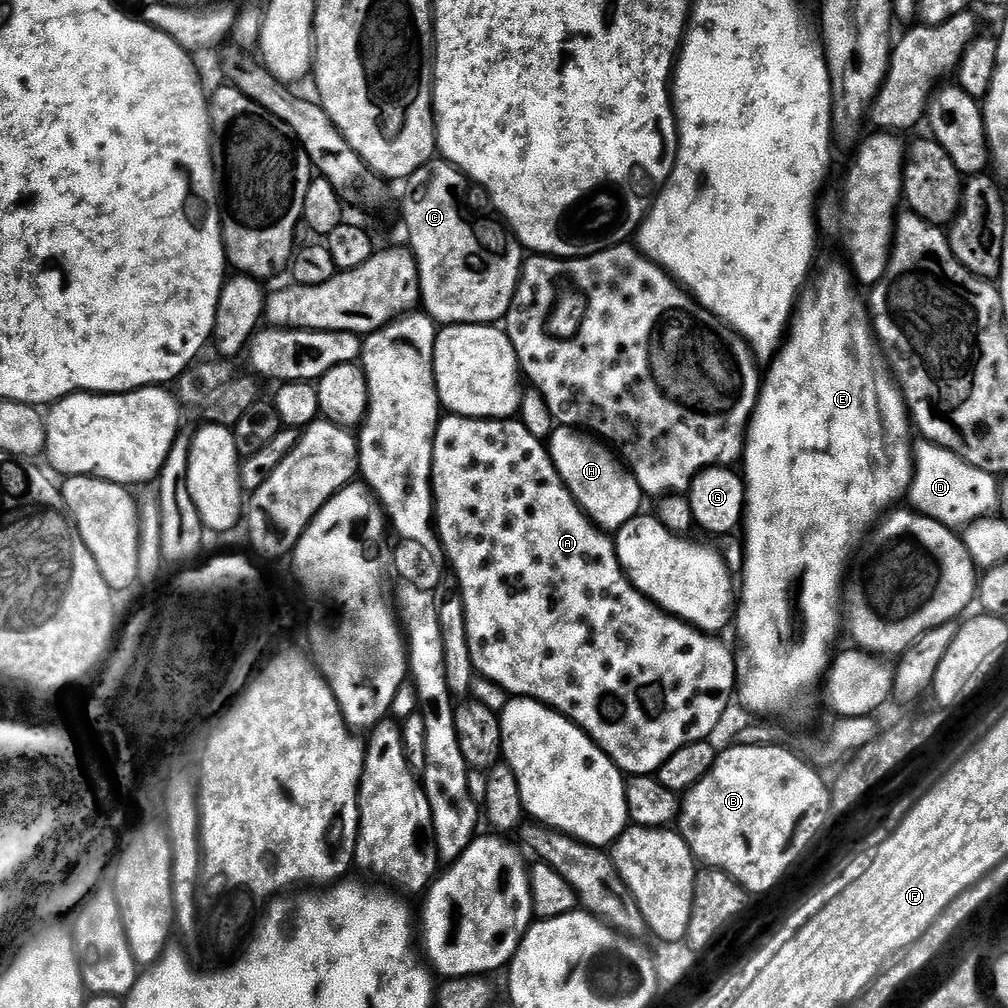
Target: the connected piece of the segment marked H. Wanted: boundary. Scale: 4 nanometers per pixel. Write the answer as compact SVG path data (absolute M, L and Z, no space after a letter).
M560 426L548 437L546 447L562 482L570 490L572 497L580 503L580 509L588 515L588 519L597 528L609 534L615 534L622 526L626 526L626 522L641 515L640 503L645 503L646 500L644 491L640 489L632 473L628 471L623 459L607 443L601 442L595 435L579 428Z

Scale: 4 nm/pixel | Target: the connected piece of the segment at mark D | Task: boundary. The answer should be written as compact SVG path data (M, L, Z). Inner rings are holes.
M920 438L914 444L912 487L908 490L906 500L920 515L929 516L947 528L962 530L970 522L997 511L1000 485L993 473L970 466L970 462L958 454Z

